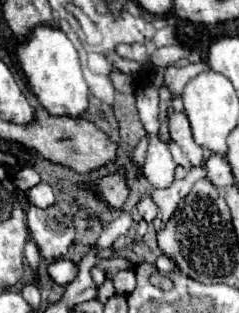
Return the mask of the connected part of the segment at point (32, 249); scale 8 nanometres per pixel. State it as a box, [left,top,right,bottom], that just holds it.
[25,242,41,282]

